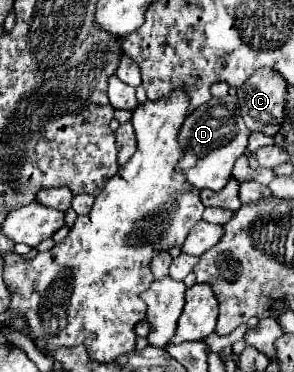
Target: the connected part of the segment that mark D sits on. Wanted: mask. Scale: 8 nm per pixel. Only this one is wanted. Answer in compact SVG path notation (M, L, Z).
M226 95L220 99L212 97L208 103L198 107L192 115L188 115L180 127L178 143L182 147L184 157L180 159L176 171L182 173L186 181L198 191L202 189L220 191L232 177L234 161L246 153L248 135L250 135L250 129L246 129L244 121L238 115L236 97L232 95Z

